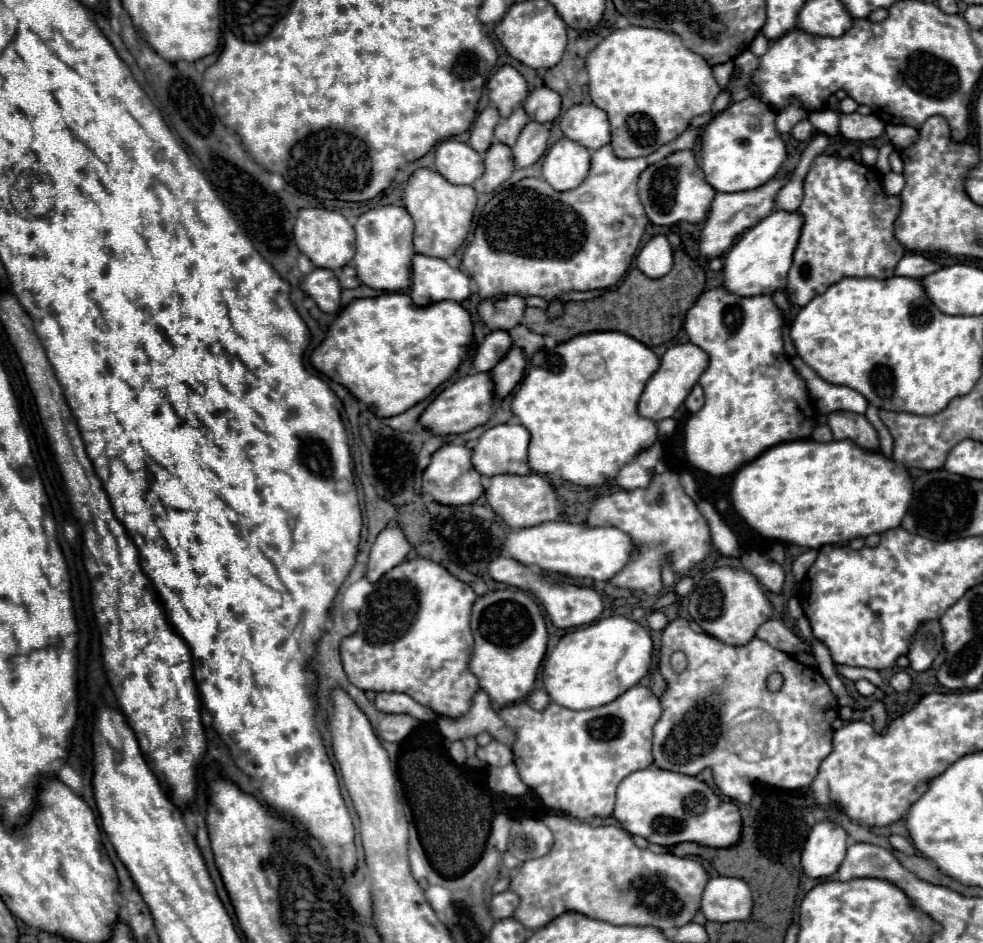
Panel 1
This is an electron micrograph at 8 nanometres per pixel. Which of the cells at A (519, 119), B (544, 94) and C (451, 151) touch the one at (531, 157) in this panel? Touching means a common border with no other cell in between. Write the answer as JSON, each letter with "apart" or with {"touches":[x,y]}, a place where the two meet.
{"A":{"touches":[519,133]},"B":{"touches":[540,122]},"C":"apart"}

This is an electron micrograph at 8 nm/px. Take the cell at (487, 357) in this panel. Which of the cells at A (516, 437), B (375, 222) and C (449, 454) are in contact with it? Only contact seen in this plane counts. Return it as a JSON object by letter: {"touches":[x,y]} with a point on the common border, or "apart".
{"A":"apart","B":"apart","C":"apart"}

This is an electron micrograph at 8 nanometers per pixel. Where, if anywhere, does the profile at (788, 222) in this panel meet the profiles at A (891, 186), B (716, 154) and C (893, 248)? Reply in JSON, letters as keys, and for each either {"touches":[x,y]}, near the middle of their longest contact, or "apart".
{"A":"apart","B":"apart","C":{"touches":[795,247]}}

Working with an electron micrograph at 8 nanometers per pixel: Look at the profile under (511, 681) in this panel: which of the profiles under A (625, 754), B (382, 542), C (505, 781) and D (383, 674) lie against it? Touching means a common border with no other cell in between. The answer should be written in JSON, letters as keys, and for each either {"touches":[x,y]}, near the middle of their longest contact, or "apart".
{"A":{"touches":[510,705]},"B":"apart","C":"apart","D":{"touches":[473,645]}}

